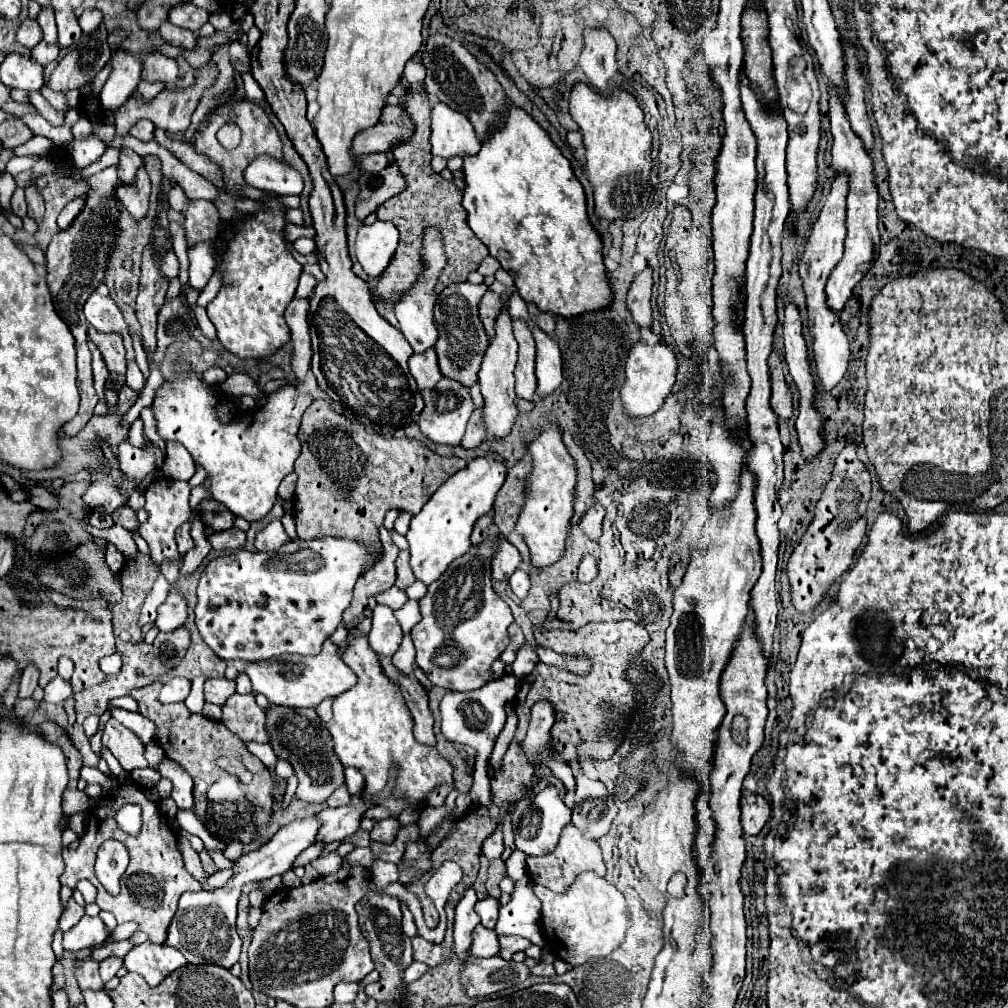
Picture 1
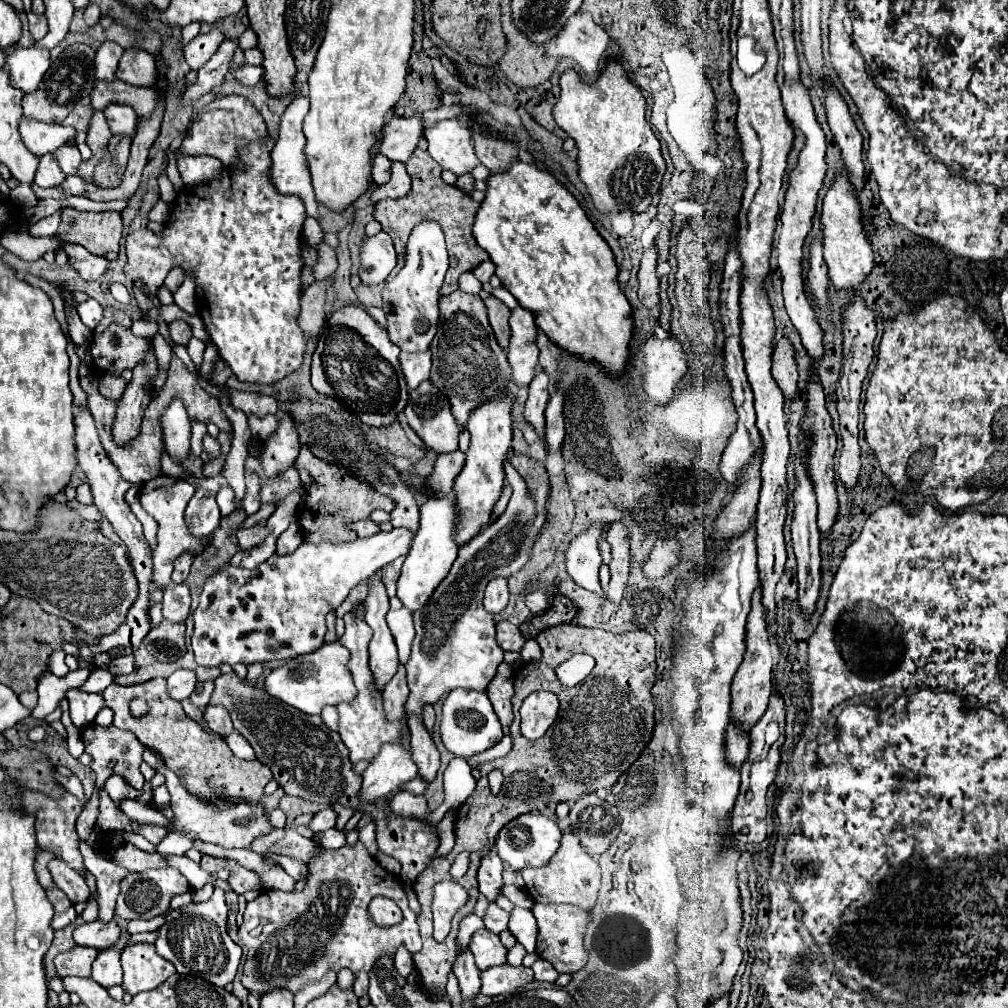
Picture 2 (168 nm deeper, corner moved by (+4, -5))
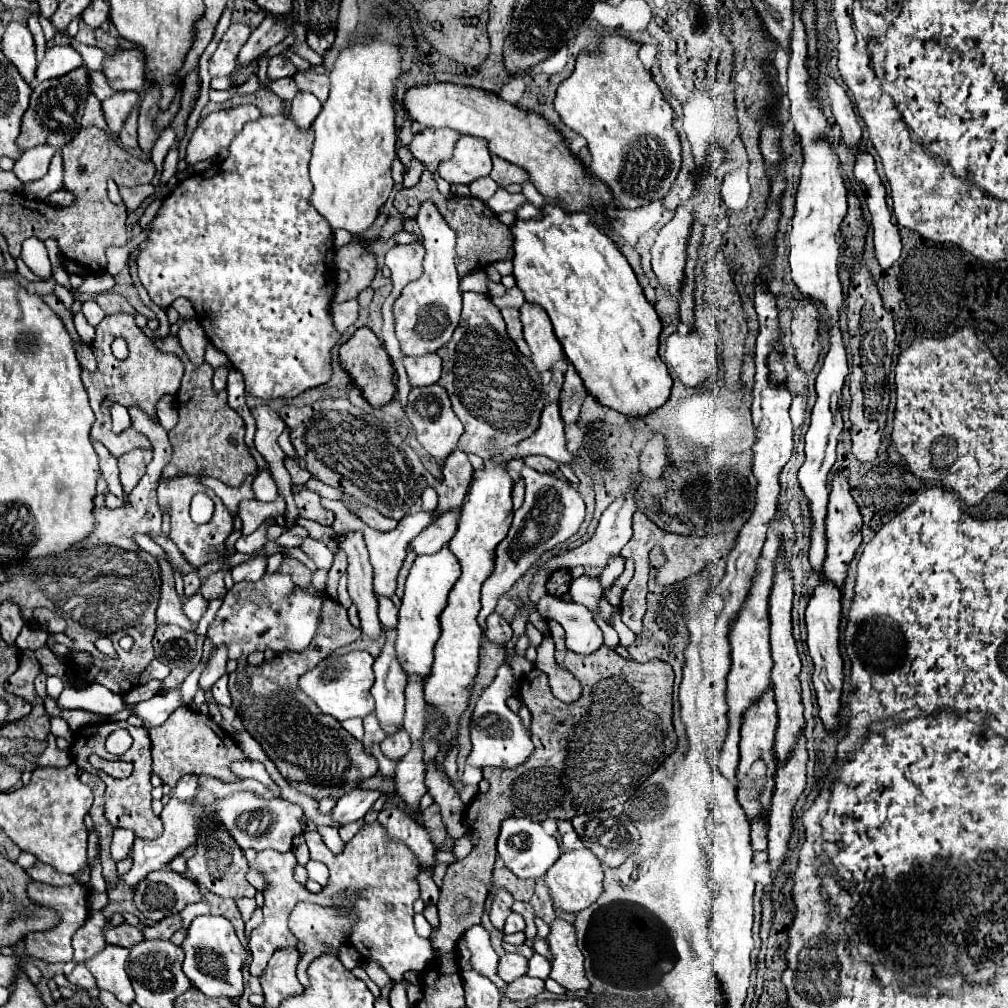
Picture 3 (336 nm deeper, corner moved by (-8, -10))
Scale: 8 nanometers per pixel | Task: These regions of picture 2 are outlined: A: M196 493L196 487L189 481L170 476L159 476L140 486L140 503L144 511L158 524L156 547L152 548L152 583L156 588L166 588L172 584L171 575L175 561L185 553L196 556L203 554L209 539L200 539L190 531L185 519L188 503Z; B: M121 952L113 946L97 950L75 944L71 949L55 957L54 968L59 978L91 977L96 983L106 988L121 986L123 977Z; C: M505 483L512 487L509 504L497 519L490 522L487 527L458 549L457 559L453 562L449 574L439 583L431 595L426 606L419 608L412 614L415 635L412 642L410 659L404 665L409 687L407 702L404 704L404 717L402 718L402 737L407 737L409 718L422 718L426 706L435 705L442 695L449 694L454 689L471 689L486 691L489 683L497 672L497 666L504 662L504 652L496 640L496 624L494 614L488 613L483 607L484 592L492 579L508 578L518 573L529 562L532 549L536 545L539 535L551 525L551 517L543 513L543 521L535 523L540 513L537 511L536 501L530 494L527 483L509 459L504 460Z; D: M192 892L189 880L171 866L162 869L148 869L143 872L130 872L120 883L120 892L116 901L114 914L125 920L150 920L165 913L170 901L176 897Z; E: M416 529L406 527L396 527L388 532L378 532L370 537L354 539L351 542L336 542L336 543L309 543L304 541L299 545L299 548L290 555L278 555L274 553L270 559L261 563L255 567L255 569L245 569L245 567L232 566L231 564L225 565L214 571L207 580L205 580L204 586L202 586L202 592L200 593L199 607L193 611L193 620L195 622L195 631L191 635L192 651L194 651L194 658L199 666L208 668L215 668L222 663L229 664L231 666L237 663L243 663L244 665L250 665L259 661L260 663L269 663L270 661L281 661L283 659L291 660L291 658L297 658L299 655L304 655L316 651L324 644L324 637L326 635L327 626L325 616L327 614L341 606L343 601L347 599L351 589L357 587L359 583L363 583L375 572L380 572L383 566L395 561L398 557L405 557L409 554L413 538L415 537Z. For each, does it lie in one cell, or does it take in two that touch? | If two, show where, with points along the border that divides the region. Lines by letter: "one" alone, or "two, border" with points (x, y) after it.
A: one
B: two, border (99, 950), (91, 963), (90, 976)
C: one
D: one
E: one

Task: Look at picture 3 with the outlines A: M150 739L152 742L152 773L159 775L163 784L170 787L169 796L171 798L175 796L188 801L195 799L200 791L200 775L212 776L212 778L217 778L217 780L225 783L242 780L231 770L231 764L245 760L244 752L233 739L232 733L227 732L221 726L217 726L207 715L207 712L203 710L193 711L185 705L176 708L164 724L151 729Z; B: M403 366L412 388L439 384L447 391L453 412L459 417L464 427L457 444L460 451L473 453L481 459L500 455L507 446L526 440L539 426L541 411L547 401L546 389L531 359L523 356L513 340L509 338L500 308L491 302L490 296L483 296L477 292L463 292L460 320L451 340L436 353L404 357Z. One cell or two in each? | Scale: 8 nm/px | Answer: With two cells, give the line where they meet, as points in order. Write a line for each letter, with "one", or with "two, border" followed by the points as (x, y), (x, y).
A: two, border (199, 775), (196, 773), (186, 773), (170, 789)
B: two, border (437, 353), (441, 360), (441, 372), (437, 380), (438, 383)

